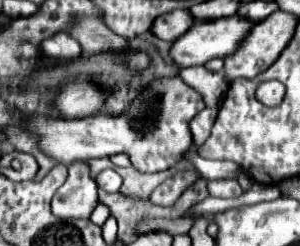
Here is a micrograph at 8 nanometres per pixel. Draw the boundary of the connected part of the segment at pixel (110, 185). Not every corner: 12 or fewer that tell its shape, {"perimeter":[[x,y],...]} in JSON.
{"perimeter":[[105,169],[97,175],[97,185],[117,193],[123,179],[117,171]]}

